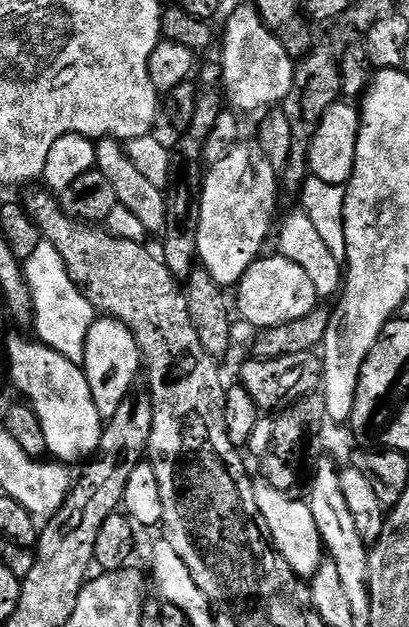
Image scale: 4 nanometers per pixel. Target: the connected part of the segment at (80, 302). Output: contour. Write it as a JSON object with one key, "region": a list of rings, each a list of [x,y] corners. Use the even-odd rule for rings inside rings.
{"region":[[[45,240],[37,248],[37,252],[33,252],[33,256],[26,258],[25,273],[27,287],[31,293],[33,330],[39,333],[35,333],[38,341],[70,361],[82,363],[85,356],[85,340],[89,336],[89,328],[95,321],[97,312],[69,276],[65,260],[61,260],[57,248],[53,248],[53,244]]]}

